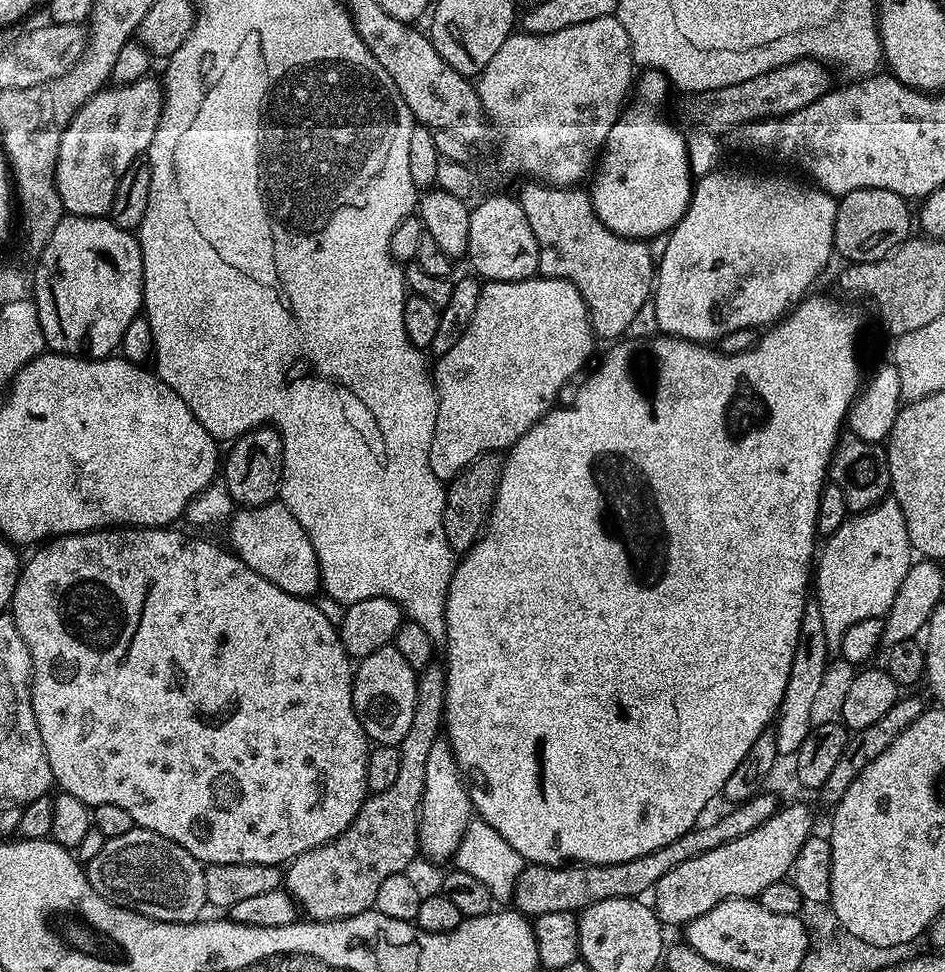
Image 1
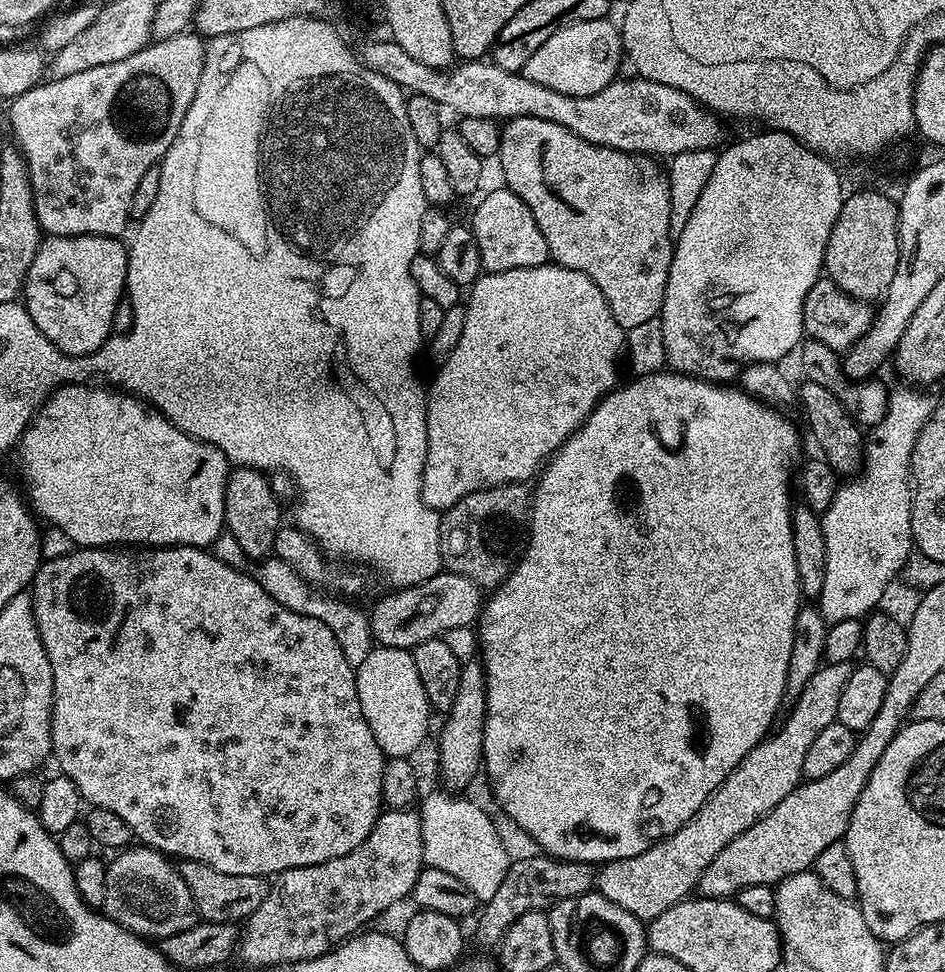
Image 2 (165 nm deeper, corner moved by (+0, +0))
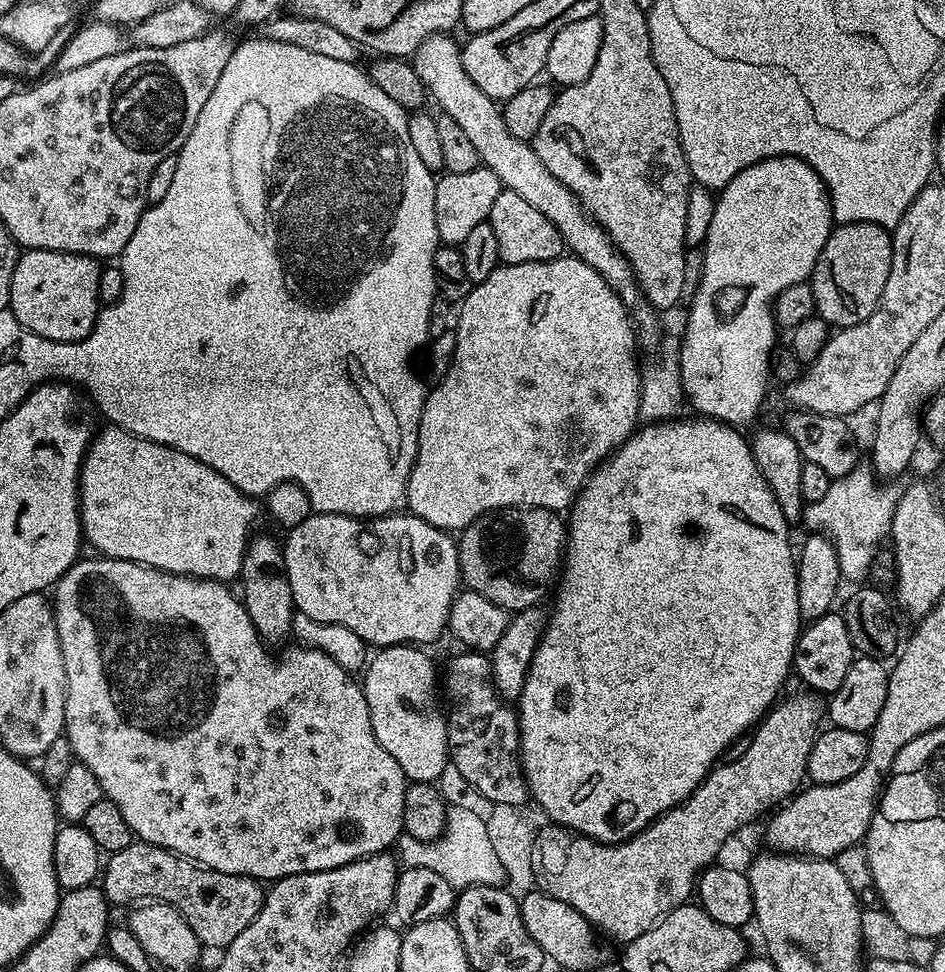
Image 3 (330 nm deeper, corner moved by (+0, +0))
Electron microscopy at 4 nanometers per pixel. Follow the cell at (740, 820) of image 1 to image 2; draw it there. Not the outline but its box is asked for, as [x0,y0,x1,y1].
[476,854,598,949]

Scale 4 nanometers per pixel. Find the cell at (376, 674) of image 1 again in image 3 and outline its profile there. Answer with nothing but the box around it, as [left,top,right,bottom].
[362,643,450,784]

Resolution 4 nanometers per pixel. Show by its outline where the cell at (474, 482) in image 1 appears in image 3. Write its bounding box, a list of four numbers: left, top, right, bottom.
[457,508,568,614]

